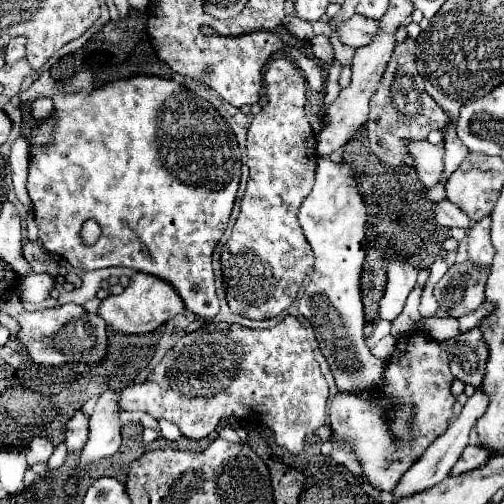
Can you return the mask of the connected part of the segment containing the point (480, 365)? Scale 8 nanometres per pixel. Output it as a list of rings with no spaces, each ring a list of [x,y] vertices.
[[[471,328],[465,334],[459,334],[445,342],[451,356],[451,372],[457,380],[481,386],[485,378],[485,364],[489,358],[489,348],[479,328]]]

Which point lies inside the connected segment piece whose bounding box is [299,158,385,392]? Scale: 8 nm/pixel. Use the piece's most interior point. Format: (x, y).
(333, 217)

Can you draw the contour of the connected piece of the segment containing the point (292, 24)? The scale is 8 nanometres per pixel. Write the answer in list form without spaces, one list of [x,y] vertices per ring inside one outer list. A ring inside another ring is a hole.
[[[297,16],[285,18],[283,26],[285,26],[291,34],[295,34],[297,38],[313,38],[313,28],[311,28],[311,24],[309,24],[309,22],[303,22],[303,20],[297,18]]]

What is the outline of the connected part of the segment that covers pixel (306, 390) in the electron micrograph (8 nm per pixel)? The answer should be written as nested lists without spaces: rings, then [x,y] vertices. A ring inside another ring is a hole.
[[[285,316],[273,328],[251,330],[239,324],[207,322],[199,330],[183,336],[157,364],[143,384],[127,386],[121,390],[121,410],[141,410],[155,420],[167,418],[179,426],[181,434],[189,440],[201,440],[209,436],[219,420],[237,416],[243,420],[261,422],[273,418],[273,432],[279,446],[297,454],[303,448],[303,440],[309,432],[321,428],[327,420],[327,382],[319,370],[319,362],[307,342],[305,328],[295,316]]]

